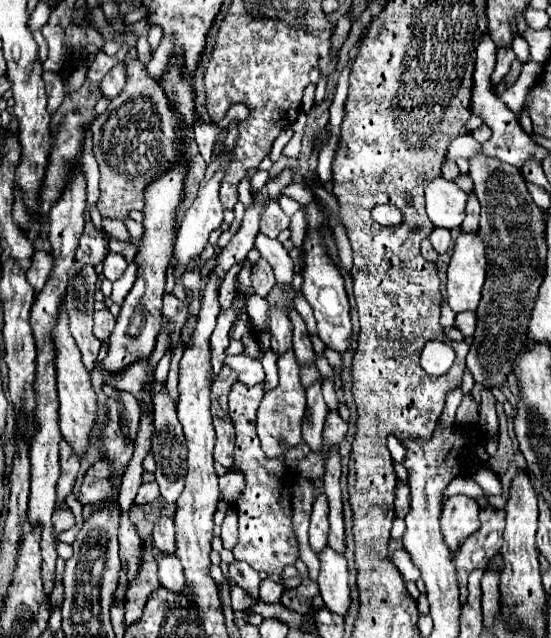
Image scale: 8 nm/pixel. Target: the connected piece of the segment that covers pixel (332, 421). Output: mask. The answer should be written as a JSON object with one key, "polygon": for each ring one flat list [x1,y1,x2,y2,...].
{"polygon":[[331,412,327,414,327,420,325,420,325,428,323,428,323,444,329,446,329,444,341,444,341,440,345,438,347,434,347,422,337,414,337,412]]}

